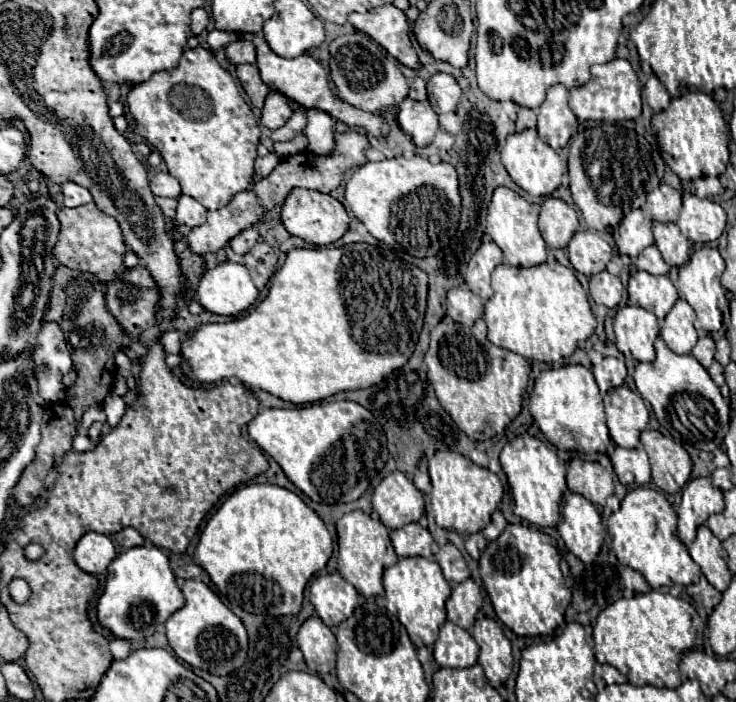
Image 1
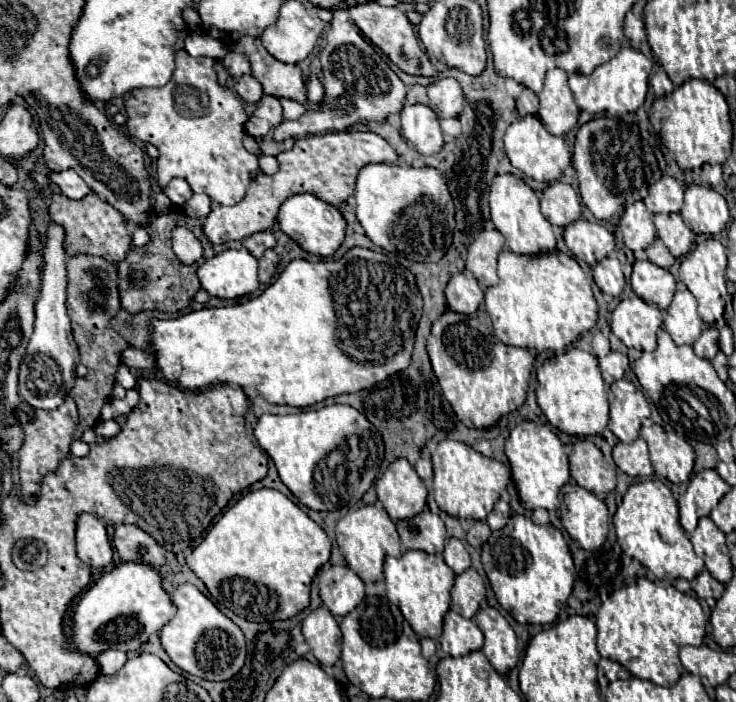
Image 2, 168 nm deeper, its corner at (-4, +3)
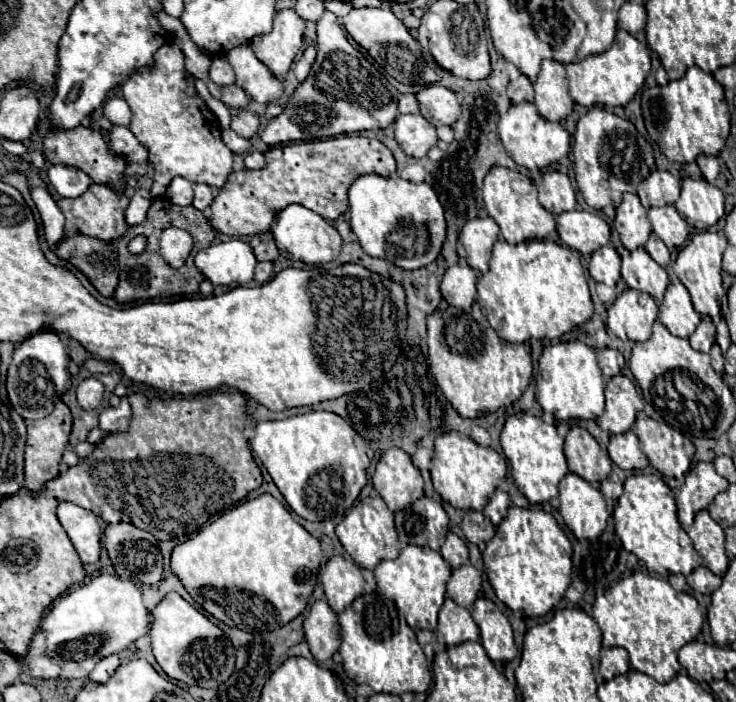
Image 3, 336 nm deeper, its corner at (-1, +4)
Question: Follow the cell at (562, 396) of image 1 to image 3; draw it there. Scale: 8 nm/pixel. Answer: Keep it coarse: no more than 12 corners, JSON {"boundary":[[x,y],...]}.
{"boundary":[[581,341],[547,345],[535,397],[557,421],[597,419],[605,381]]}

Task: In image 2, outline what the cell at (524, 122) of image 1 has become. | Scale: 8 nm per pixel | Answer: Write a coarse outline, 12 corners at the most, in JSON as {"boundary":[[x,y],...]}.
{"boundary":[[524,88],[516,100],[520,116],[538,112],[538,96]]}

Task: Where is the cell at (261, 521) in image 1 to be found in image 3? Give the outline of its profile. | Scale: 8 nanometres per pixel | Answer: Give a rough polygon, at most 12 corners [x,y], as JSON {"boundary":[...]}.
{"boundary":[[273,495],[177,545],[215,619],[273,631],[305,611],[319,541]]}

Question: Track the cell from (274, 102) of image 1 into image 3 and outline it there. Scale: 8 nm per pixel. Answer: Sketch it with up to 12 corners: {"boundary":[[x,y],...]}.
{"boundary":[[239,109],[231,129],[245,139],[259,131],[261,115]]}

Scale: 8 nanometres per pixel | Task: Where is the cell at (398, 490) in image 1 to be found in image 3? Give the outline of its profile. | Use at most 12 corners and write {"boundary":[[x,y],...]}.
{"boundary":[[383,453],[373,487],[391,511],[423,495],[411,457]]}

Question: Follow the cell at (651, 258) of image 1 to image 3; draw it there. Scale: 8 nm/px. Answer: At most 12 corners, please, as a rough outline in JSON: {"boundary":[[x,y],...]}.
{"boundary":[[655,233],[645,243],[649,253],[661,267],[671,261],[665,243]]}

